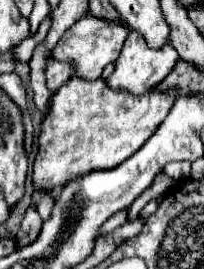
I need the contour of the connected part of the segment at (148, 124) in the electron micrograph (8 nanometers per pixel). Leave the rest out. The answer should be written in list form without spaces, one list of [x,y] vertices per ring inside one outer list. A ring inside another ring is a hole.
[[[80,78],[68,80],[60,90],[56,90],[50,98],[50,106],[46,116],[42,118],[42,130],[38,136],[38,154],[32,168],[32,184],[36,192],[52,192],[54,188],[62,188],[62,184],[68,184],[70,180],[78,180],[78,176],[90,174],[94,170],[112,170],[118,164],[122,164],[128,156],[136,154],[136,150],[152,136],[152,132],[158,128],[158,124],[168,116],[178,92],[156,92],[150,90],[144,96],[134,96],[128,92],[116,92],[108,88],[108,84],[98,78],[94,82],[86,82]]]

